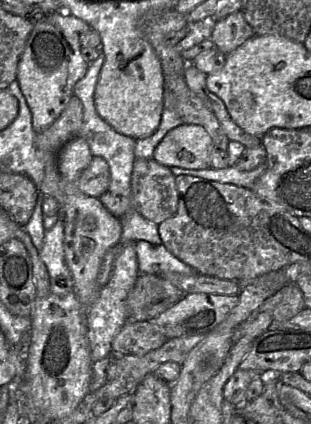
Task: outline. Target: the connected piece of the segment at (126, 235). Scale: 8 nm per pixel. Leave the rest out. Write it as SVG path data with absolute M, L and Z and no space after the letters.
M131 209L119 218L122 226L123 244L134 245L137 241L147 241L154 245L162 244L158 224L143 218L136 210Z

